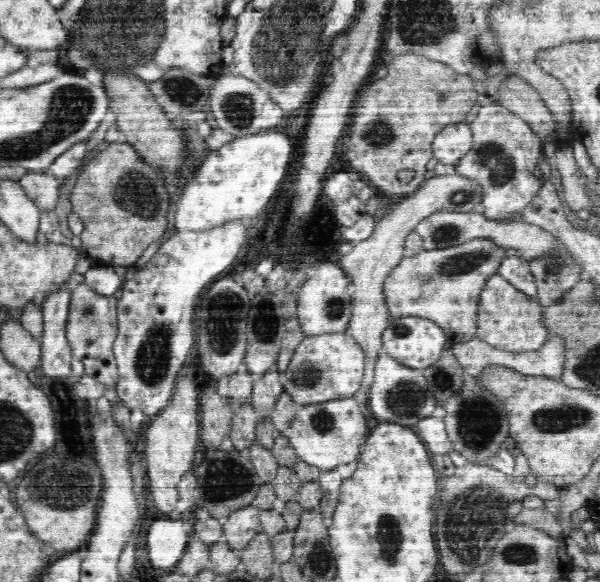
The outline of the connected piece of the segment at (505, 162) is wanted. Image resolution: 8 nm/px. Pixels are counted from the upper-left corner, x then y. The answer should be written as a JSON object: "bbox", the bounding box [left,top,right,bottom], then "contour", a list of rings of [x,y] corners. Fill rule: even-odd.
{"bbox":[449,102,544,219],"contour":[[[499,102],[480,106],[477,117],[468,126],[472,132],[472,147],[449,170],[466,175],[466,178],[474,179],[474,182],[478,182],[478,185],[482,186],[480,204],[482,214],[493,219],[511,219],[519,210],[523,210],[531,202],[532,198],[535,198],[544,183],[543,173],[537,167],[537,162],[541,160],[541,156],[544,154],[542,139],[538,137],[538,134],[534,133],[525,119]]]}

